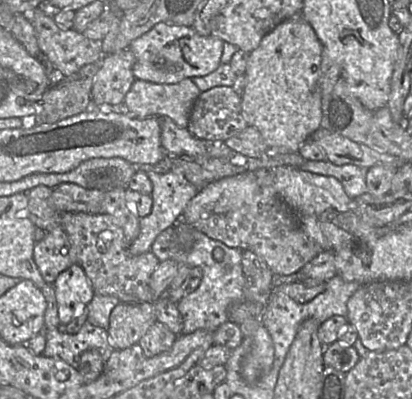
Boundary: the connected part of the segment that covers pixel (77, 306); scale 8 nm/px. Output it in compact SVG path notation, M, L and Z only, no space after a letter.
M79 263L61 272L53 283L58 304L60 325L67 325L87 306L95 292L84 269Z

